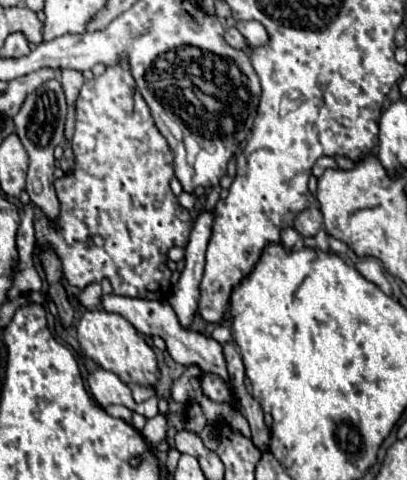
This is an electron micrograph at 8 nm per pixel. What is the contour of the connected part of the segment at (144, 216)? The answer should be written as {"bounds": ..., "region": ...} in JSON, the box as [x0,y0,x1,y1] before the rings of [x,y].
{"bounds":[35,59,193,299],"region":[[[119,59],[115,65],[109,65],[105,69],[103,75],[99,77],[93,77],[91,81],[85,81],[83,87],[81,87],[81,93],[77,97],[77,125],[75,125],[75,133],[73,133],[73,139],[71,139],[71,145],[73,145],[73,153],[75,153],[75,165],[73,165],[73,171],[67,173],[65,177],[57,179],[55,181],[55,189],[57,189],[57,199],[59,199],[59,217],[57,217],[57,223],[53,225],[51,219],[43,213],[43,209],[35,207],[35,239],[37,239],[37,245],[41,245],[43,249],[49,249],[53,251],[59,261],[61,261],[61,271],[63,271],[63,277],[69,285],[75,285],[79,289],[87,287],[91,283],[100,283],[103,279],[109,279],[111,285],[113,285],[113,291],[117,295],[127,295],[127,297],[143,297],[143,299],[163,299],[165,293],[171,293],[171,271],[167,267],[167,251],[171,247],[181,247],[185,249],[187,243],[189,243],[189,233],[193,229],[193,219],[189,215],[189,211],[185,207],[179,205],[177,197],[173,195],[169,181],[173,179],[173,153],[169,149],[169,143],[167,139],[159,133],[159,129],[155,127],[155,121],[153,121],[153,115],[149,111],[149,105],[145,103],[145,99],[141,97],[137,85],[135,85],[135,79],[129,71],[129,65],[125,59]]]}

